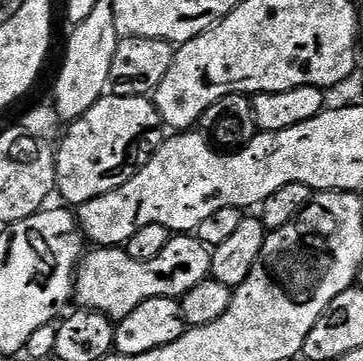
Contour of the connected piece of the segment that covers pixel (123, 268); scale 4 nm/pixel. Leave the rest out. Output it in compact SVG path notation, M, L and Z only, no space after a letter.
M171 235L168 246L156 254L149 262L136 262L128 258L125 247L99 248L87 251L78 261L78 270L74 274L73 299L78 300L77 307L82 310L99 312L115 322L128 318L140 302L148 298L172 298L178 300L186 296L192 286L200 286L210 276L211 249L202 244L197 235Z

